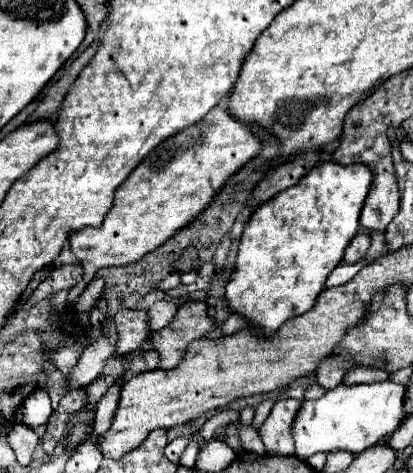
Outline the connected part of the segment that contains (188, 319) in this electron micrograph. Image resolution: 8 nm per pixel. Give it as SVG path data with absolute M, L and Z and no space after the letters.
M184 303L164 329L152 333L152 341L160 353L160 369L176 367L184 357L188 343L204 337L216 327L216 321L210 319L206 311L206 303Z

